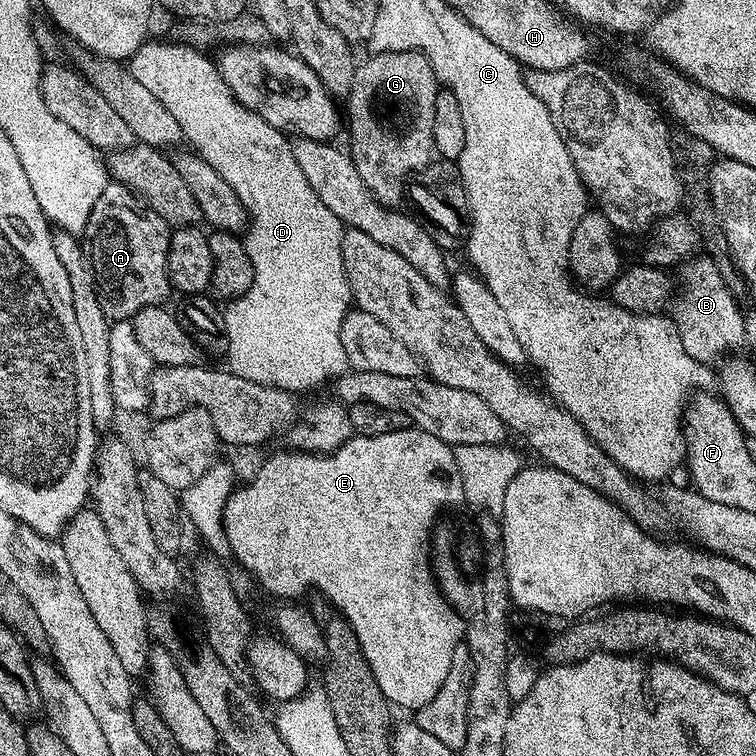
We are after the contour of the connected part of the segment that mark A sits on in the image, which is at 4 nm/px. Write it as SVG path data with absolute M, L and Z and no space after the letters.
M109 182L102 190L102 198L98 198L98 202L94 202L94 210L90 210L90 222L86 222L82 233L83 243L86 245L86 255L88 263L92 266L92 276L96 279L96 297L102 305L102 310L109 318L109 321L115 322L118 320L131 320L134 314L138 314L138 310L142 310L146 306L154 306L155 304L163 305L164 299L170 293L170 285L168 282L168 238L170 229L166 221L153 210L145 206L140 197L135 192L130 191L125 184Z

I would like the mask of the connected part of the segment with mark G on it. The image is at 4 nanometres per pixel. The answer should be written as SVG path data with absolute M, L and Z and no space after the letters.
M415 50L411 52L377 52L369 55L369 60L359 65L354 74L354 86L348 91L346 103L348 103L348 112L346 108L346 136L352 139L352 148L350 147L350 155L354 166L358 170L359 177L362 182L366 182L366 190L370 190L370 194L377 202L384 205L386 208L395 209L396 204L405 199L406 185L409 183L410 177L414 172L421 172L427 164L433 163L434 160L434 98L438 91L438 81L434 70L430 66L430 62L422 53Z

